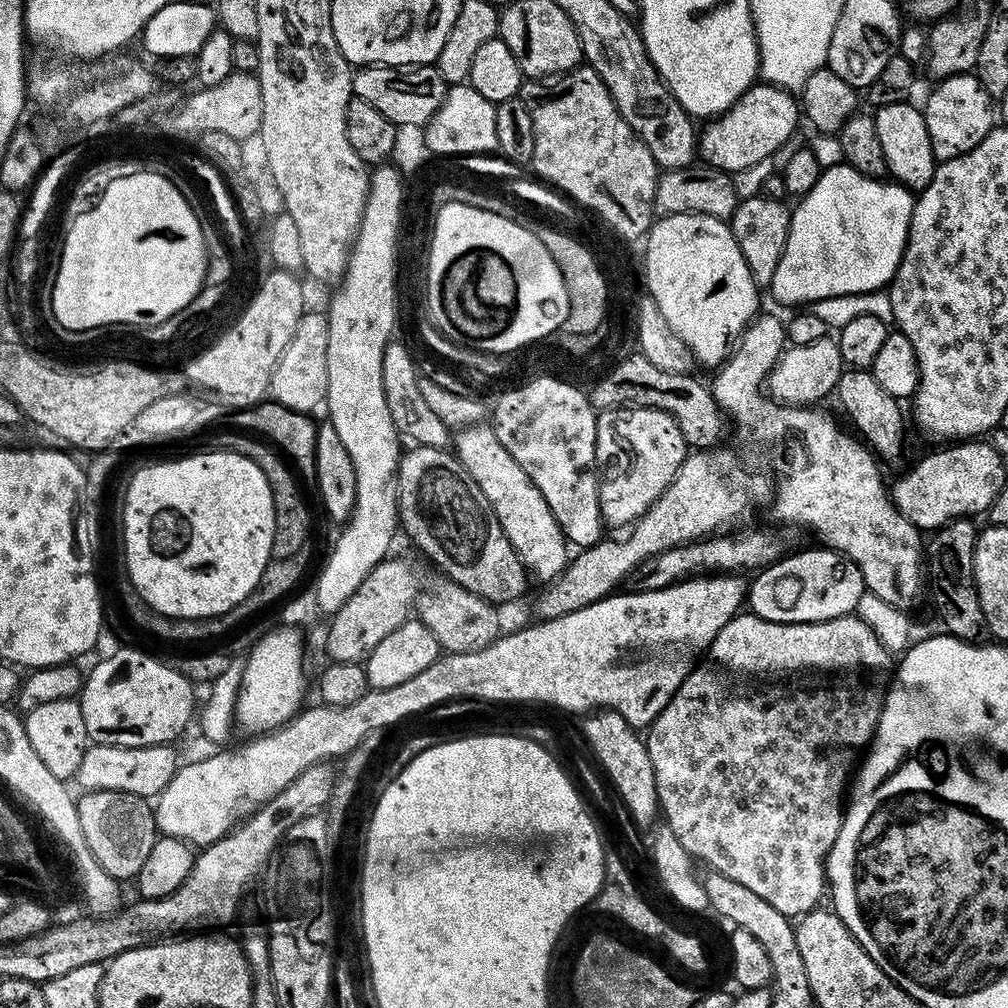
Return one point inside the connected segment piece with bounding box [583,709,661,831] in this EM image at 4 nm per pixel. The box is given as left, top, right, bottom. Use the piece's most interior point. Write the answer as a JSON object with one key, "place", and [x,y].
{"place":[626,754]}

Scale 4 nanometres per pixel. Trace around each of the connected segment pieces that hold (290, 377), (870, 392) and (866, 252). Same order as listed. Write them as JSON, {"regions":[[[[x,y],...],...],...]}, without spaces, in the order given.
{"regions":[[[[305,311],[304,317],[298,322],[298,330],[294,330],[294,338],[282,350],[278,362],[272,371],[270,396],[275,403],[286,406],[295,412],[315,413],[315,408],[325,403],[328,394],[328,379],[326,378],[326,346],[328,345],[328,317],[323,311]]],[[[845,369],[835,390],[841,406],[858,428],[867,447],[883,462],[896,462],[904,450],[904,420],[901,405],[875,382],[867,369]]],[[[848,163],[834,164],[821,171],[818,182],[792,208],[792,221],[778,270],[770,285],[772,296],[780,304],[811,305],[813,300],[846,294],[878,292],[893,283],[892,275],[901,271],[908,241],[914,196],[899,183],[884,184],[883,179],[862,174]]]]}

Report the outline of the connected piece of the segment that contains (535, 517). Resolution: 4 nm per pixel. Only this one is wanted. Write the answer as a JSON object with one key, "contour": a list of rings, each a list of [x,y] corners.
{"contour":[[[484,427],[461,429],[454,438],[454,454],[487,498],[525,569],[542,580],[542,583],[551,583],[564,572],[570,562],[568,540],[554,518],[548,502],[534,486],[524,468],[497,440],[495,429]]]}

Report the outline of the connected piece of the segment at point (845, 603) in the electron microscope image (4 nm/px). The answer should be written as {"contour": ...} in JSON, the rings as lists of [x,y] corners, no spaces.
{"contour":[[[823,546],[815,547],[809,552],[793,551],[784,559],[769,564],[768,567],[759,569],[755,573],[756,581],[750,584],[746,592],[747,603],[749,605],[752,603],[750,611],[753,616],[761,616],[779,624],[813,624],[819,620],[829,620],[855,613],[858,598],[862,598],[862,594],[866,591],[858,566],[838,552]]]}

